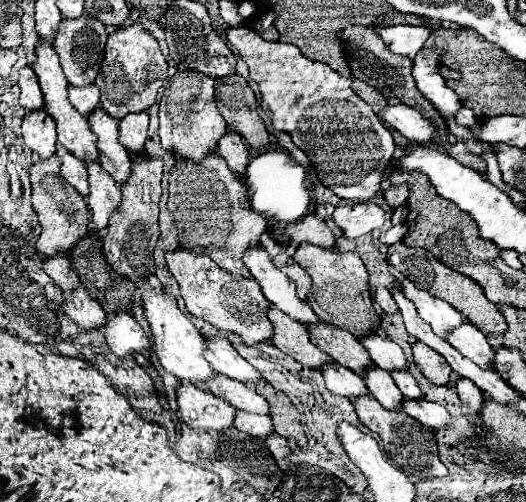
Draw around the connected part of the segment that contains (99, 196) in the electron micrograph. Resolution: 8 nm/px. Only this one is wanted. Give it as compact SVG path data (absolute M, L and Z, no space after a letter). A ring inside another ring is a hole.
M82 159L88 169L90 195L86 203L92 211L92 229L96 233L104 233L110 213L120 205L120 185L92 159Z

